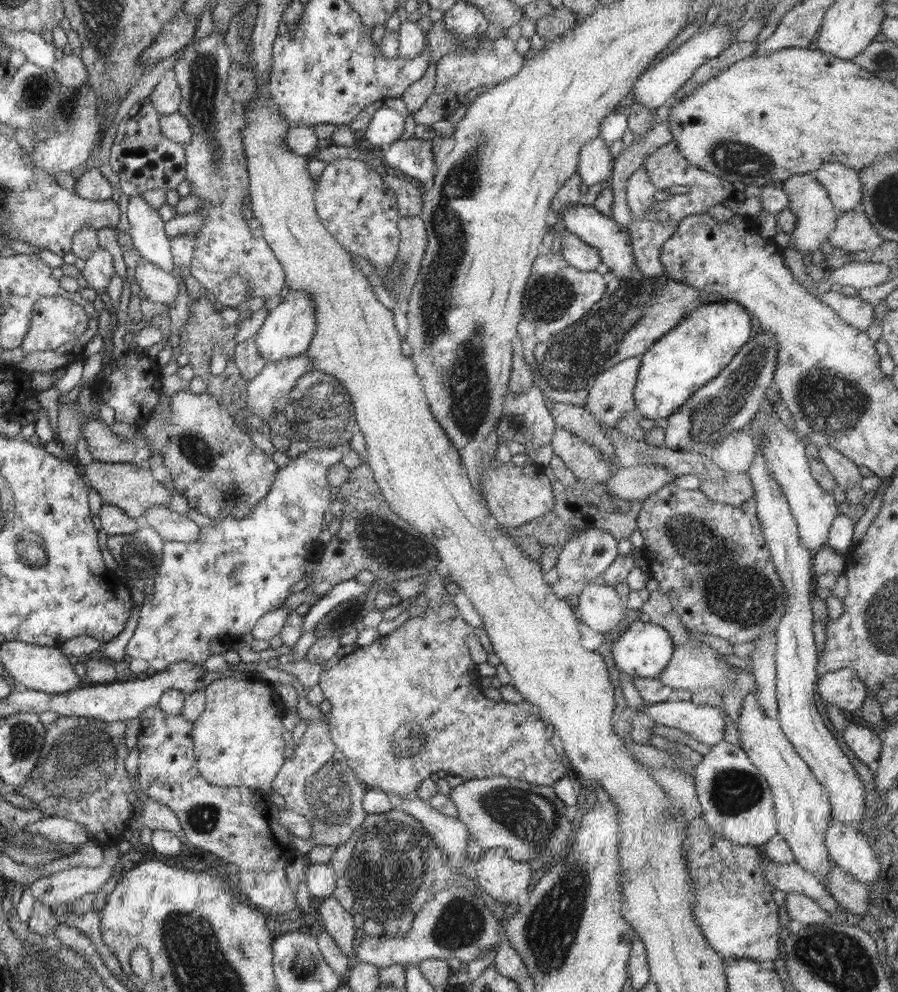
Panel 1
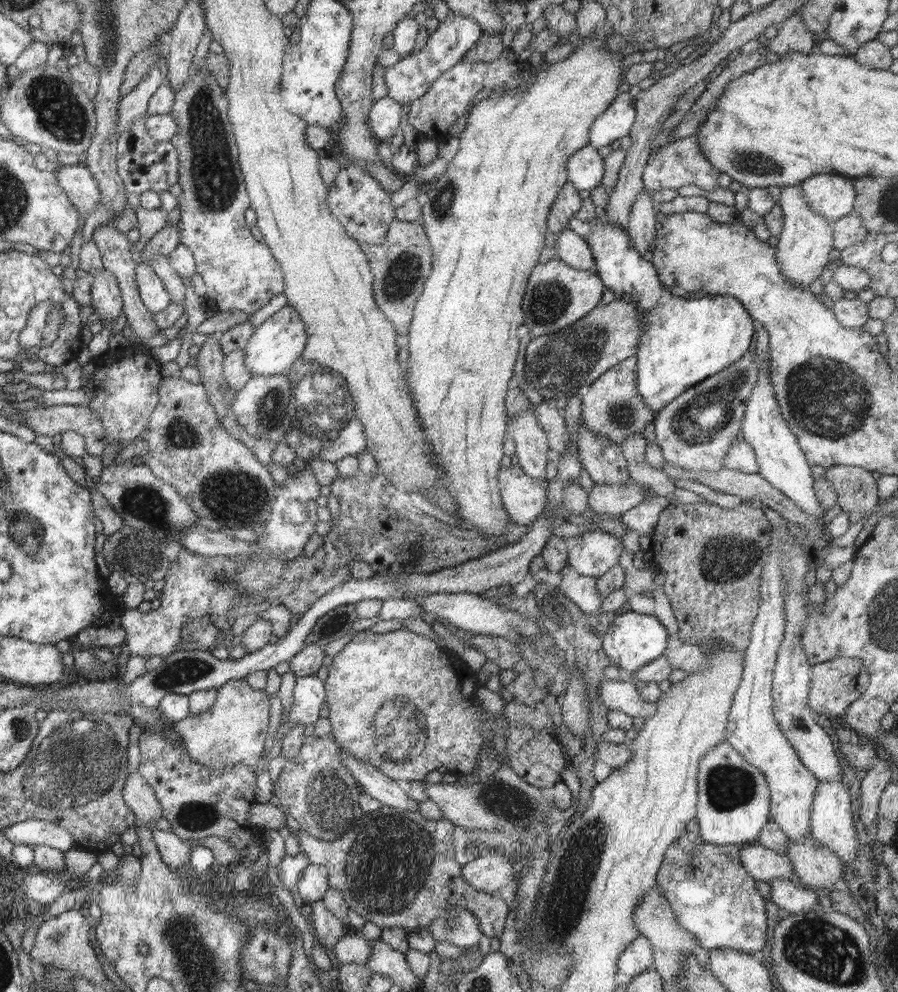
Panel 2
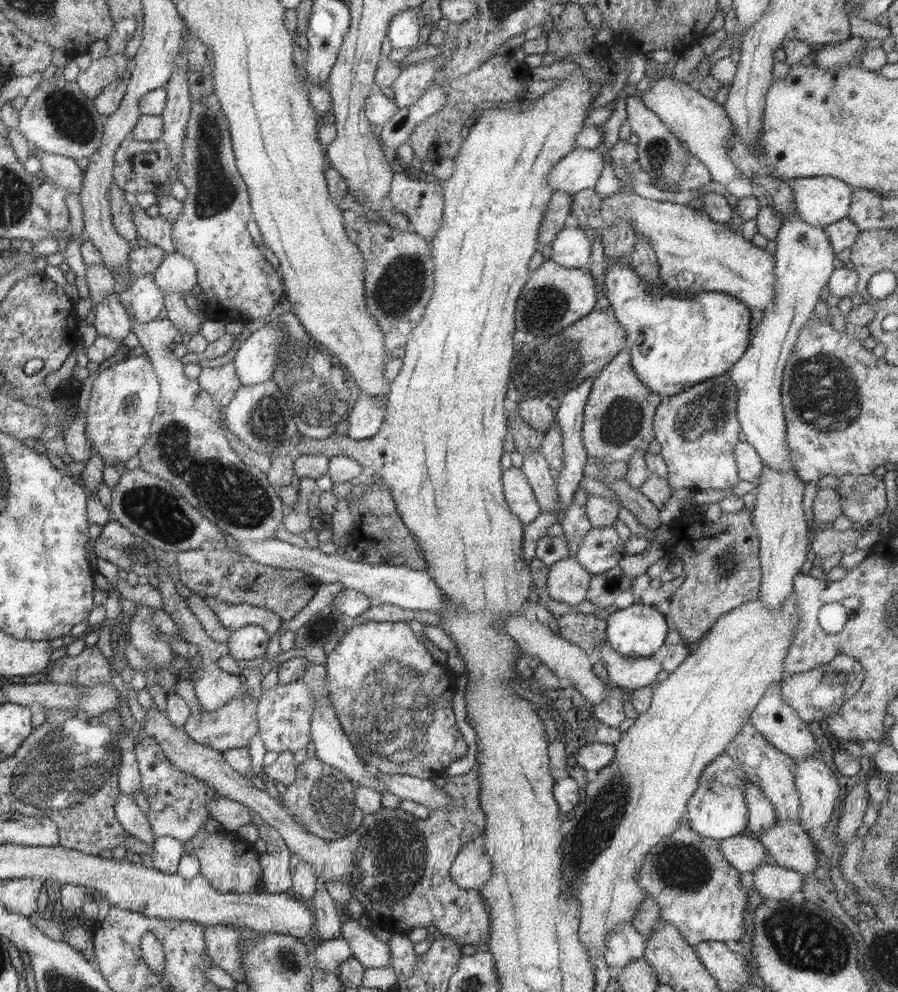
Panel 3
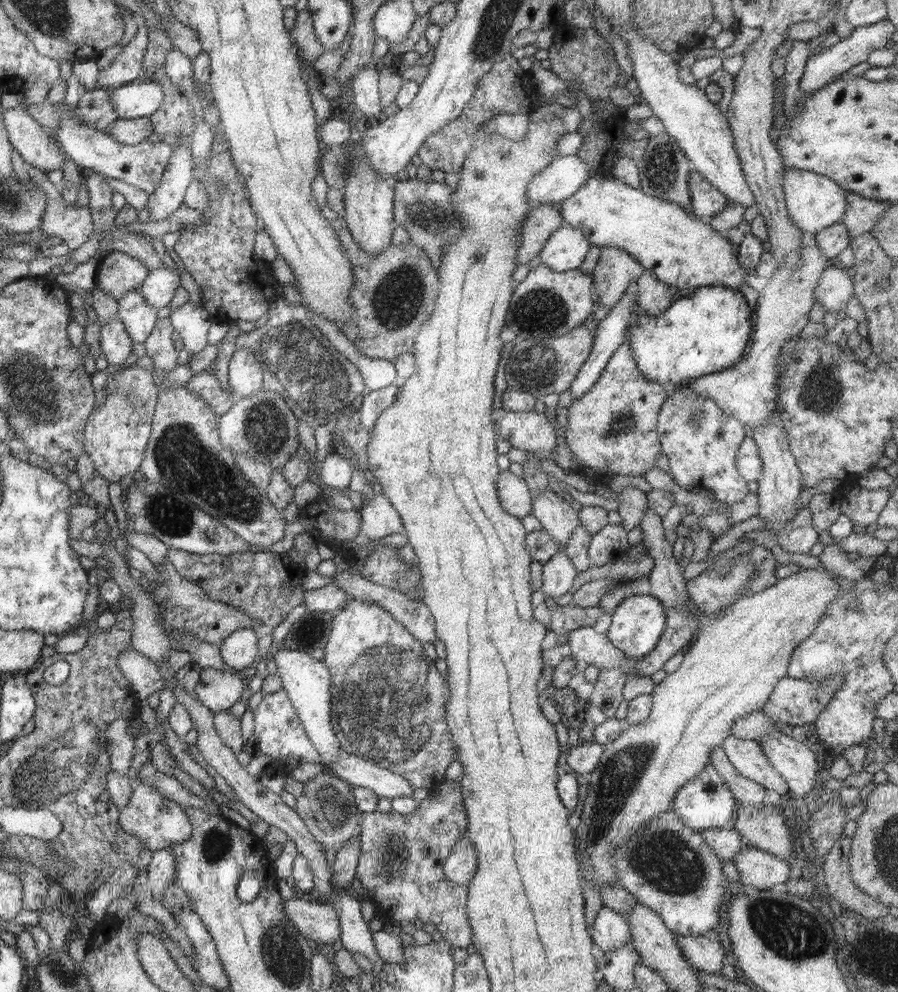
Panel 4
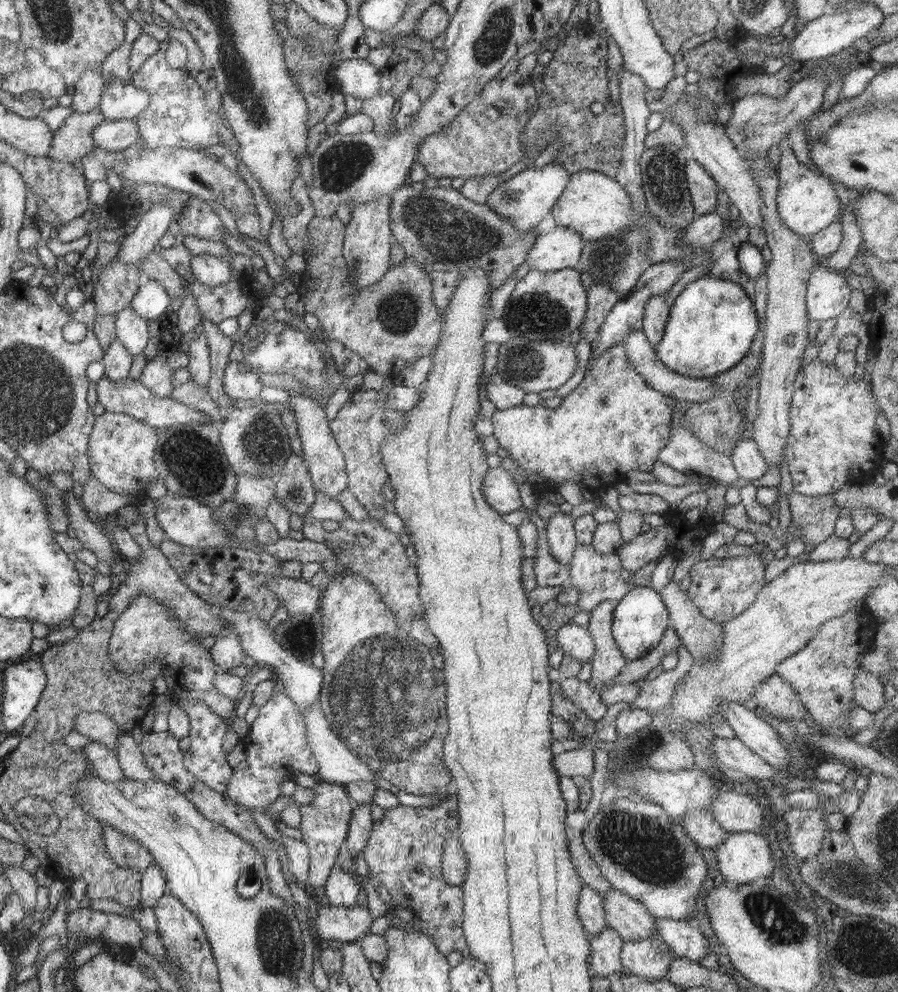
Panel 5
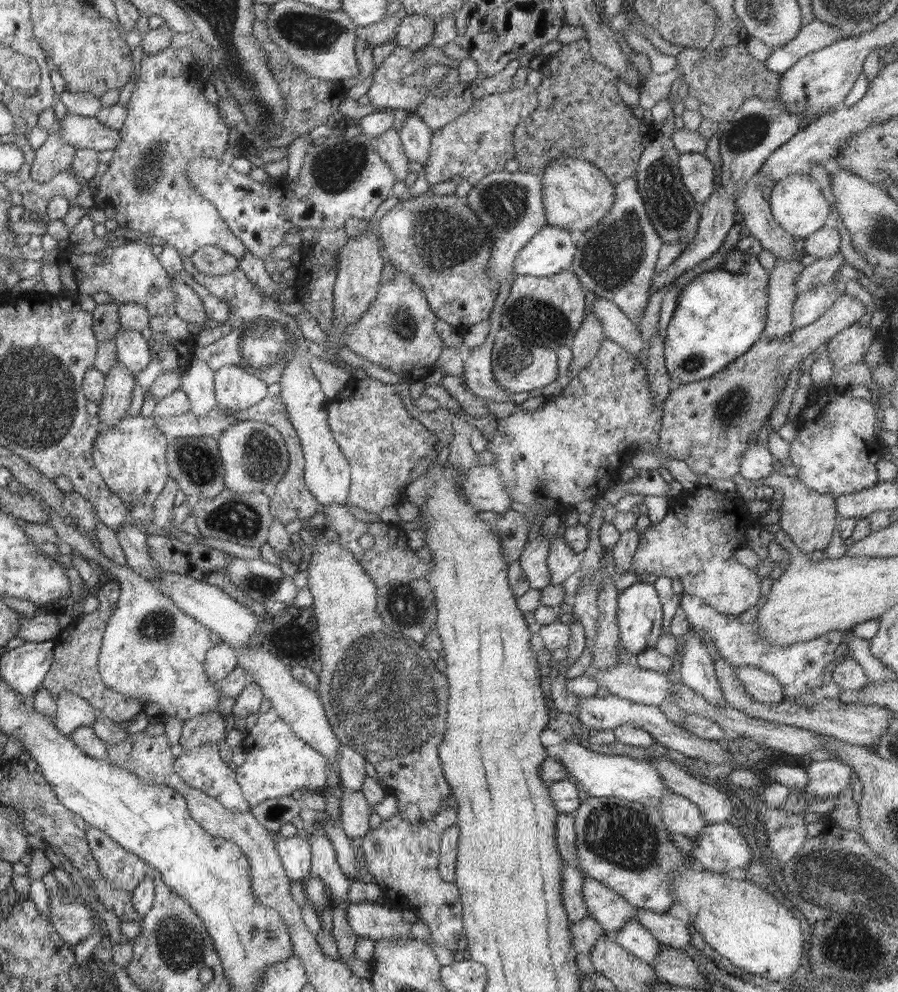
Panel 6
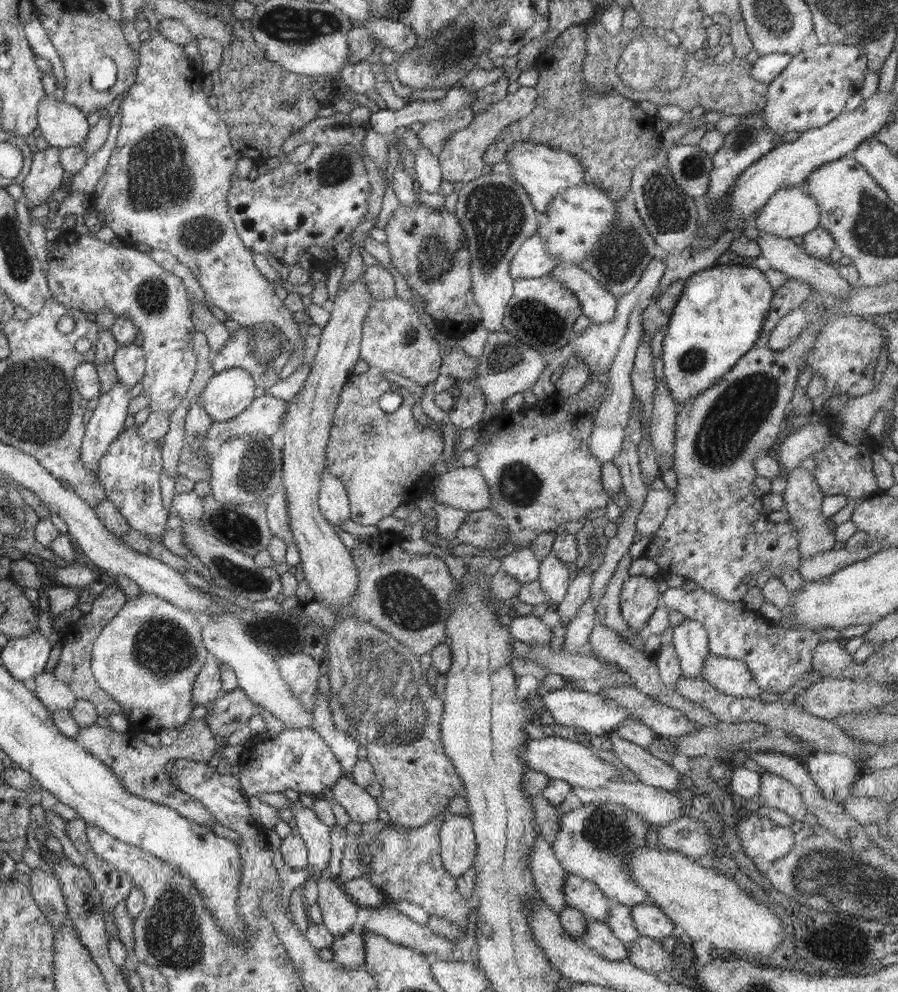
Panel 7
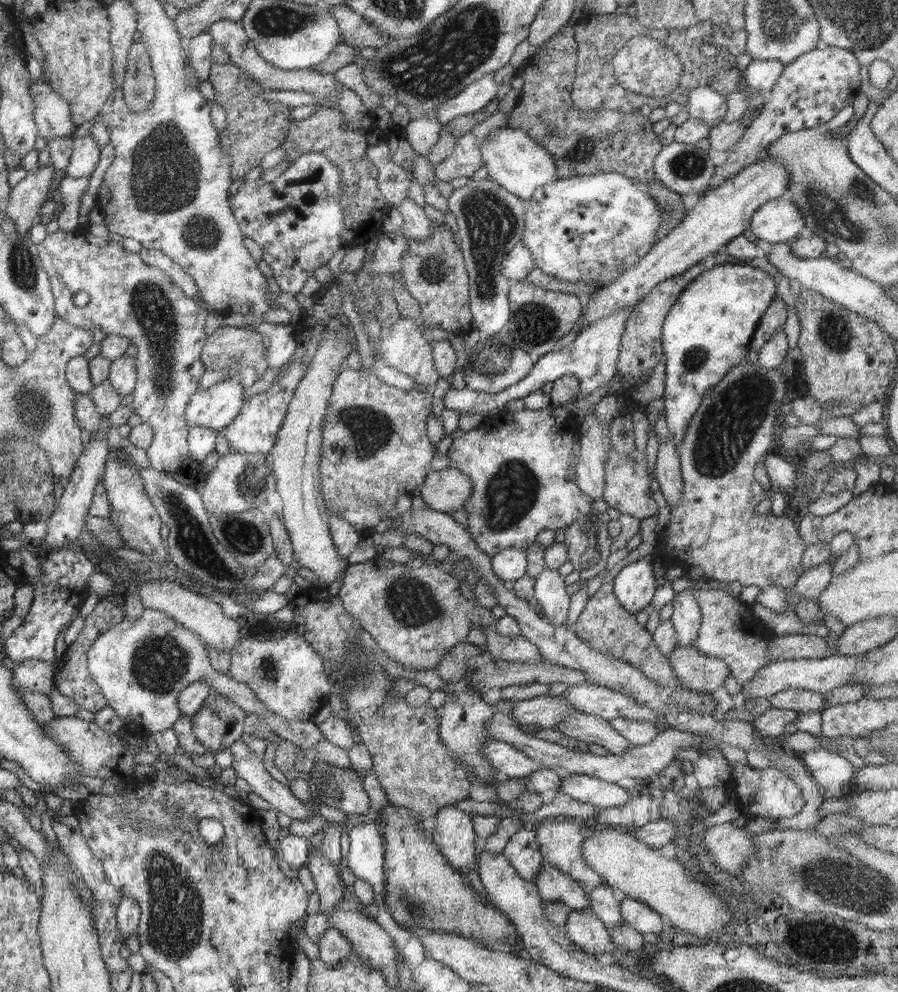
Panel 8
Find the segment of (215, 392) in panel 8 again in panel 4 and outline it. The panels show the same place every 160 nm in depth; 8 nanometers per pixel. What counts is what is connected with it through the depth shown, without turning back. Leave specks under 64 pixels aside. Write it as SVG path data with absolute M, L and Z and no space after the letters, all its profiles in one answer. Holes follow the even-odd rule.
M249 348L236 349L229 361L229 386L237 397L246 398L256 394L262 384L262 372L256 370L260 366L254 362L252 351Z

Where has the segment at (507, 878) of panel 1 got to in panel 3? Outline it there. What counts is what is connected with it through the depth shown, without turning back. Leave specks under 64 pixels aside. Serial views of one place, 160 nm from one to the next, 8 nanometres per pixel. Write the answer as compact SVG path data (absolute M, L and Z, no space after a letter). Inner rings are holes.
M475 840L462 846L450 867L452 880L464 890L480 890L490 878L493 864L482 844Z

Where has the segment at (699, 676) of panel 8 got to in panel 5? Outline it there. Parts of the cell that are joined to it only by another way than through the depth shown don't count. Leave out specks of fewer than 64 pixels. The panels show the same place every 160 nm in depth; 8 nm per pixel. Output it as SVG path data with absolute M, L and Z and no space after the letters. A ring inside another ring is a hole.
M776 673L755 688L752 698L755 706L765 708L773 718L800 720L808 713L795 688Z

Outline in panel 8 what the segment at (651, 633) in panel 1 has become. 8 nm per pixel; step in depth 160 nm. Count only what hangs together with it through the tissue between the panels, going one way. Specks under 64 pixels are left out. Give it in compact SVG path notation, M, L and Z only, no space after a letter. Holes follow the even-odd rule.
M646 556L628 564L613 580L618 602L635 614L650 604L657 589L653 559Z

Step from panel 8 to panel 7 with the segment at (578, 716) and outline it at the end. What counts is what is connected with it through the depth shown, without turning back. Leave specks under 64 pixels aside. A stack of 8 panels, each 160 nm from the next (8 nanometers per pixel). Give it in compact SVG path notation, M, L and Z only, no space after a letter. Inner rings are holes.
M615 731L604 735L610 739L610 750L640 782L670 792L683 790L680 787L682 780L678 779L679 772L671 764L658 759L648 749L626 740Z

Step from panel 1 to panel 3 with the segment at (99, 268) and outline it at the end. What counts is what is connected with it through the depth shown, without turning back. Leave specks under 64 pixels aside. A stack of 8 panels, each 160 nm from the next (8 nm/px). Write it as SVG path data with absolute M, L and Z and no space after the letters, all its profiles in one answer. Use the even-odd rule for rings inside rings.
M113 292L102 302L96 304L93 326L98 336L112 340L124 340L131 331L132 318L122 306L118 293Z

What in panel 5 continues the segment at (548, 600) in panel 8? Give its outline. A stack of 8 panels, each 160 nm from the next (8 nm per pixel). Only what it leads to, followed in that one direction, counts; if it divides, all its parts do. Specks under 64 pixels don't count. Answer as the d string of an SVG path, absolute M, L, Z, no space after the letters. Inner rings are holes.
M558 510L558 513L545 522L547 541L552 556L562 564L570 566L577 545L575 521Z

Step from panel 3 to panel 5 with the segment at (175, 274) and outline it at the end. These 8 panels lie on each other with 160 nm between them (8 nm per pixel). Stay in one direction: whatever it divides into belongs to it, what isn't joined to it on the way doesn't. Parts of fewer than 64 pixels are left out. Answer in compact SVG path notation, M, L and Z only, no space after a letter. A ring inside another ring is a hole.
M150 279L144 286L138 287L130 305L142 318L154 320L161 319L171 309L170 304L170 297L165 288Z

